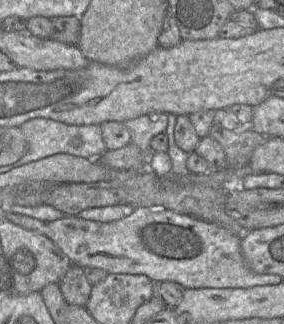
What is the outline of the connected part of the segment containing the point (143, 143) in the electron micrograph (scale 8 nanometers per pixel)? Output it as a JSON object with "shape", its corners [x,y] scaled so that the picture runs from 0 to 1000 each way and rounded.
{"shape":[[[585,349],[514,352],[475,367],[433,377],[461,414],[461,441],[475,444],[518,485],[518,515],[539,472],[528,451],[535,426],[556,414],[581,410],[592,386]]]}

